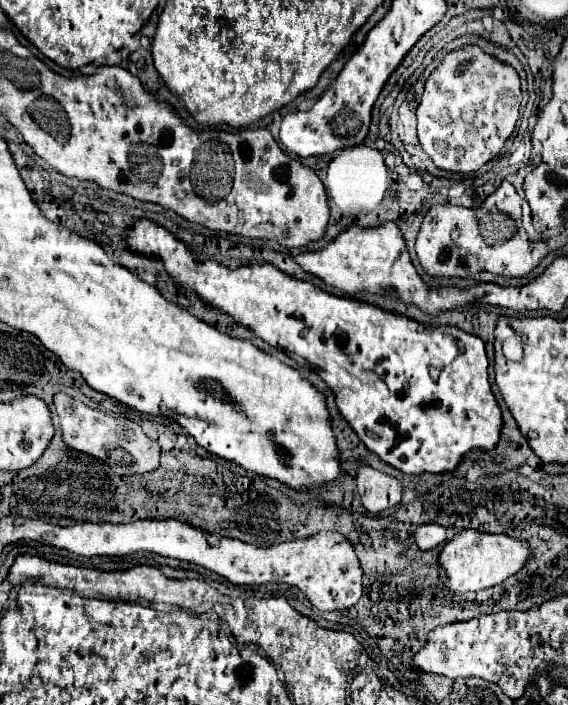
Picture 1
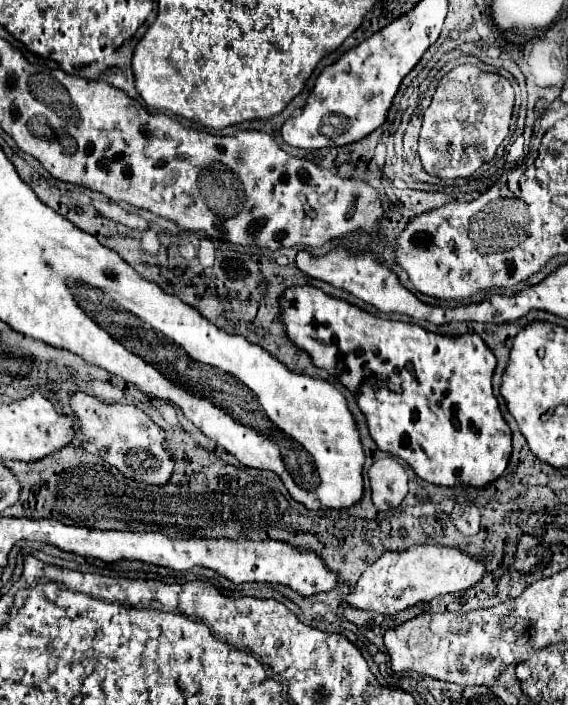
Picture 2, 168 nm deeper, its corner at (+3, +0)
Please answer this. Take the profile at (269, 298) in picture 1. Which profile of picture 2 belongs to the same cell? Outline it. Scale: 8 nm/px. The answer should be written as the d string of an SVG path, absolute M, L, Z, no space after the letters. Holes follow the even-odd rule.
M311 285L289 287L277 299L277 305L279 323L285 327L287 339L303 349L315 367L337 371L341 385L355 395L377 447L401 457L419 479L447 487L461 481L483 487L505 471L511 455L511 429L493 395L491 377L495 371L495 355L479 335L439 335L413 323L379 319Z

